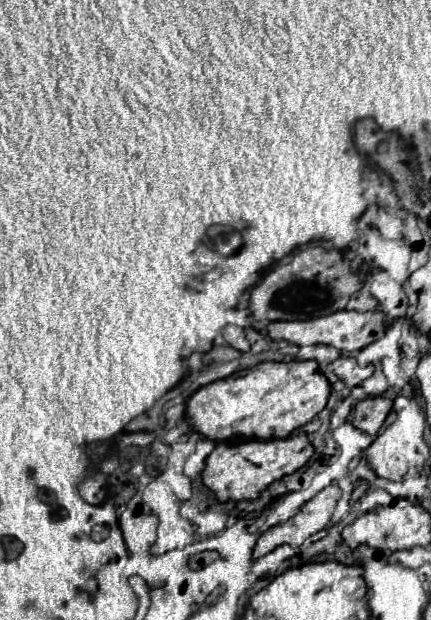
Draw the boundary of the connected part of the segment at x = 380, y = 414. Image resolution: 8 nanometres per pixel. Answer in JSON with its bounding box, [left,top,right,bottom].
[353,395,393,435]

